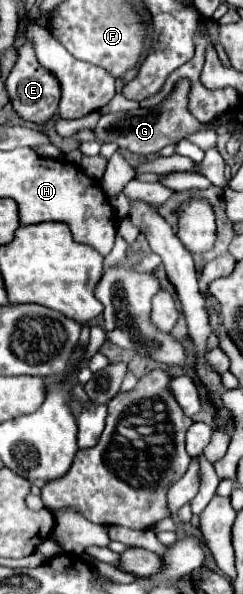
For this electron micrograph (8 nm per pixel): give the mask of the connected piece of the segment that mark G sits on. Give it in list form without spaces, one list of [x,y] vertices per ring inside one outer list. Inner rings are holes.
[[[182,79],[174,93],[158,107],[150,109],[150,111],[142,111],[142,109],[136,109],[136,111],[128,111],[128,113],[108,113],[108,115],[102,115],[96,123],[96,127],[92,129],[92,135],[94,135],[94,141],[104,145],[104,143],[116,143],[120,149],[128,149],[136,155],[150,155],[150,153],[158,153],[160,149],[164,149],[166,145],[170,143],[178,143],[180,139],[184,139],[186,135],[198,131],[202,125],[200,121],[196,121],[186,105],[188,105],[188,81]]]

